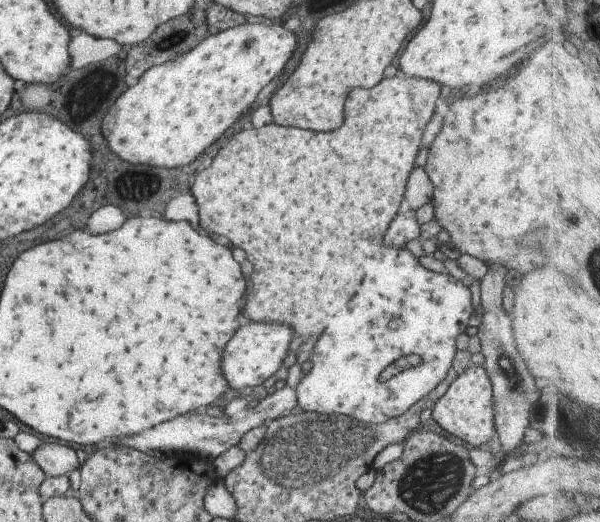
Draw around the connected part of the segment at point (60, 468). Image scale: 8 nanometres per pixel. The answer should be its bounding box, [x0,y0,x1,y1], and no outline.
[31,442,80,477]

